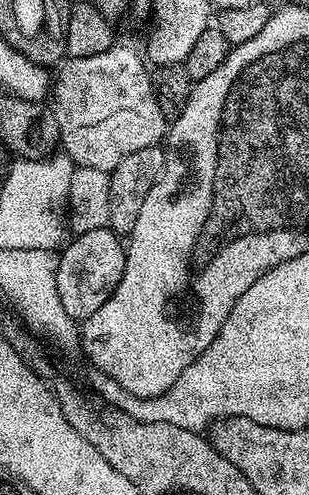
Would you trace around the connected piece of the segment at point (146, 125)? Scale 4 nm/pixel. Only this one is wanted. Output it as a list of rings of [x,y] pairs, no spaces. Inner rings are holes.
[[[115,44],[107,48],[107,52],[98,52],[96,56],[69,58],[56,71],[58,74],[55,74],[51,86],[51,109],[58,122],[62,151],[72,159],[74,165],[112,173],[124,157],[142,148],[158,145],[166,137],[167,123],[163,112],[159,112],[151,70],[146,59],[142,55],[141,58],[131,47]]]

